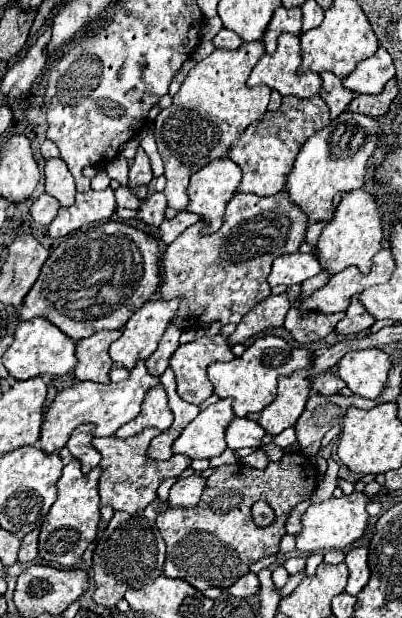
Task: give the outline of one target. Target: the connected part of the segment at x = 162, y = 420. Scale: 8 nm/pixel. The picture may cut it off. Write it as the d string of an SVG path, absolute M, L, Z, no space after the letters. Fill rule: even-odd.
M155 385L145 395L145 401L141 405L141 413L133 421L125 423L117 431L117 437L131 437L147 427L157 427L159 431L167 431L171 427L171 423L173 423L173 411L169 409L167 393L161 385Z

